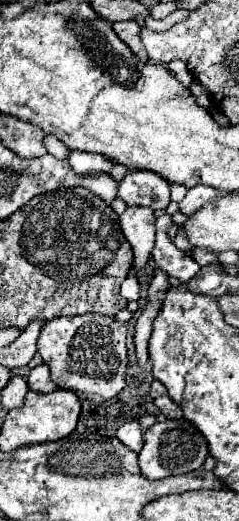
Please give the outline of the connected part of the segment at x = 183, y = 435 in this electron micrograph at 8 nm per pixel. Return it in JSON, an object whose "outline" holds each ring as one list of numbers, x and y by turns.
{"outline":[[165,419,165,421,155,423,151,429,147,429,145,445,139,451,139,467,141,467,141,473,145,477,163,479,169,475,181,475,181,473,201,469,207,455,209,455,207,441,203,439,203,435,199,431,193,429,191,423]]}

